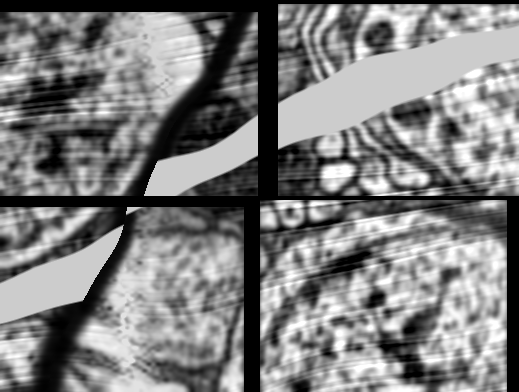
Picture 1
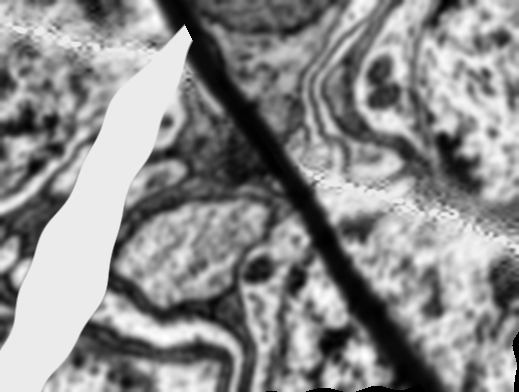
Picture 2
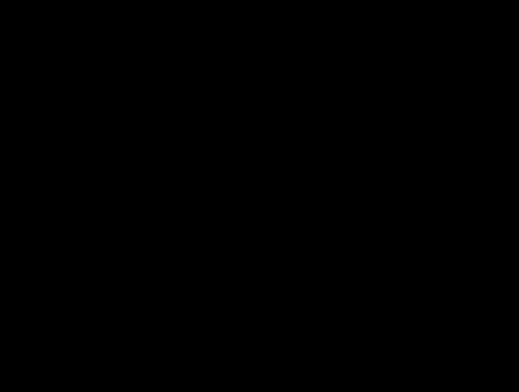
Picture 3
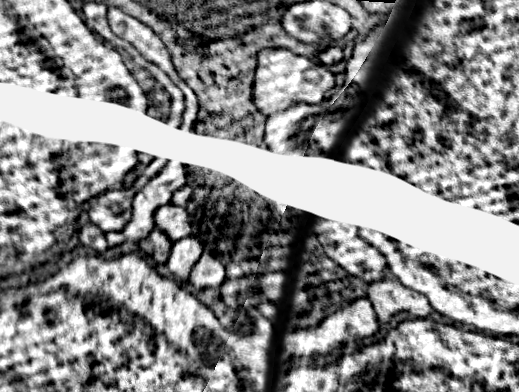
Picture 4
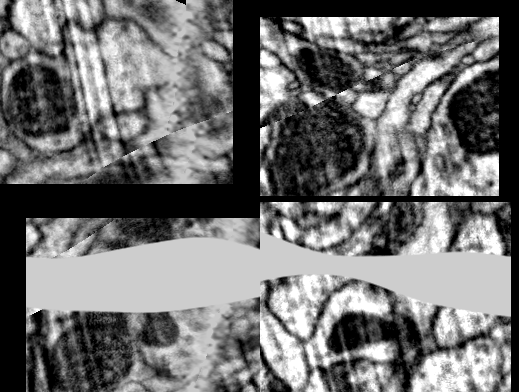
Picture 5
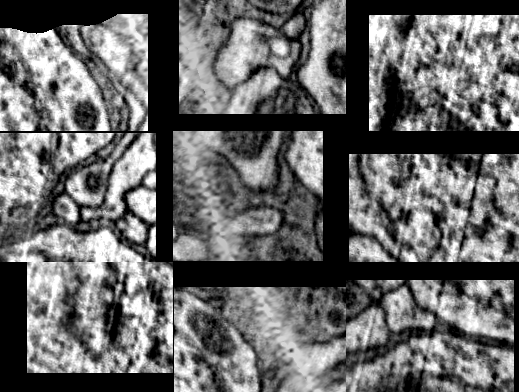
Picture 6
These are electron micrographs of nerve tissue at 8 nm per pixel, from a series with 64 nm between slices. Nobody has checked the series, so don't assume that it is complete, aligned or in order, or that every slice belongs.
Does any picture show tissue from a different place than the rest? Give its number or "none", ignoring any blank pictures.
5

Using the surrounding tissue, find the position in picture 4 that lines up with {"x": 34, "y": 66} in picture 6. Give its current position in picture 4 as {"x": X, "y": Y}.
{"x": 63, "y": 56}

